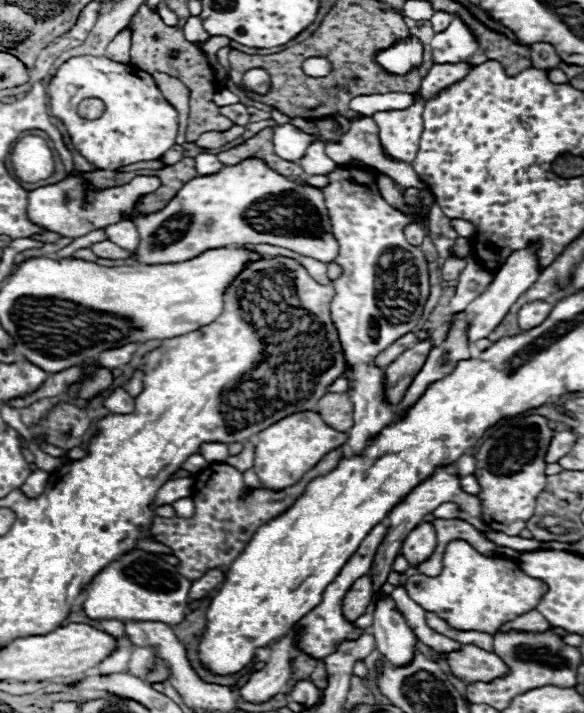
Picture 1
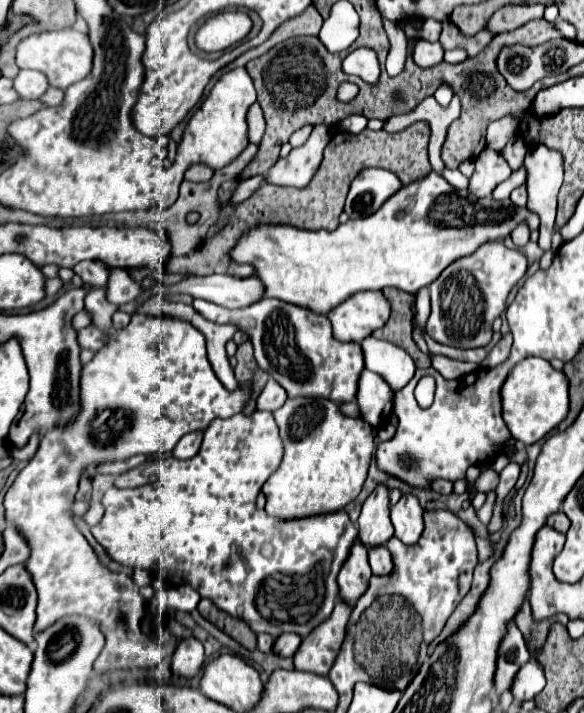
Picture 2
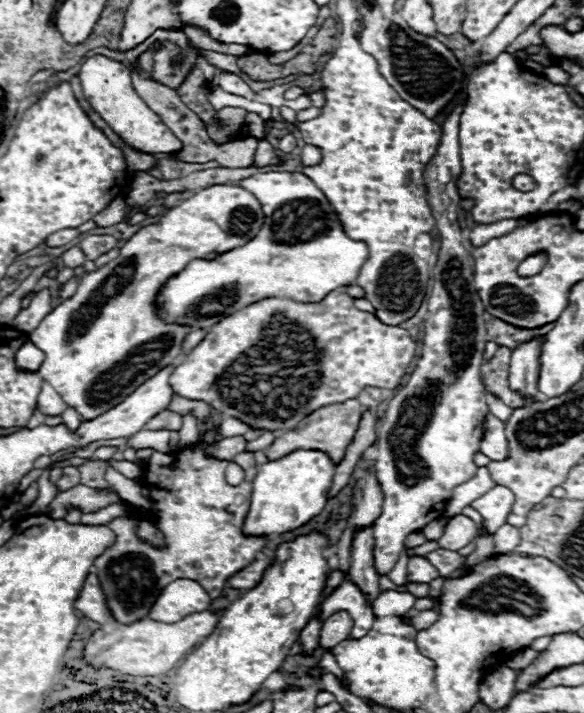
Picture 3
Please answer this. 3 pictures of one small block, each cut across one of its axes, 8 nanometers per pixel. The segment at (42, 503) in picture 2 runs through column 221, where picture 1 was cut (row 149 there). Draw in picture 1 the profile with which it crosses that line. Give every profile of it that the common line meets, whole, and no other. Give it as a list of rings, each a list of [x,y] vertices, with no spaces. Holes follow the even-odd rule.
[[[420,100],[404,110],[384,110],[374,114],[384,154],[400,162],[412,162],[416,158],[420,136],[424,130],[422,112],[424,102]]]

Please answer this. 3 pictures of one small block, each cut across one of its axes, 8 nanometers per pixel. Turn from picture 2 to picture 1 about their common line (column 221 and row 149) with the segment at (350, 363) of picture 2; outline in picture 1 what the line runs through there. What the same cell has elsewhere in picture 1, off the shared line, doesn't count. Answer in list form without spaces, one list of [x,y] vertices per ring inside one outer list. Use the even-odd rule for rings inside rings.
[[[314,140],[308,148],[306,148],[306,154],[304,158],[298,160],[300,166],[304,168],[306,174],[326,174],[326,172],[332,172],[338,164],[332,162],[326,152],[324,152],[324,142],[322,140]]]

